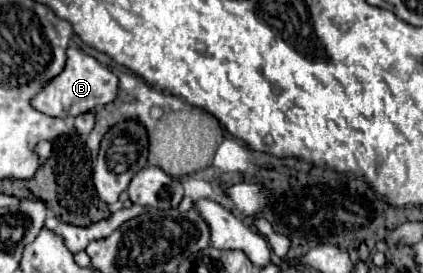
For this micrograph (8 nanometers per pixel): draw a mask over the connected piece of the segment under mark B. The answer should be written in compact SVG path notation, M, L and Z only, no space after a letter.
M68 47L66 49L66 65L64 71L60 75L56 75L52 81L48 81L44 85L42 91L38 91L32 99L30 105L36 111L42 111L46 115L52 117L64 117L64 115L80 115L84 111L96 109L98 105L106 105L108 101L112 101L112 97L116 97L116 75L112 71L108 71L104 65L100 65L92 55L80 51L78 47Z

